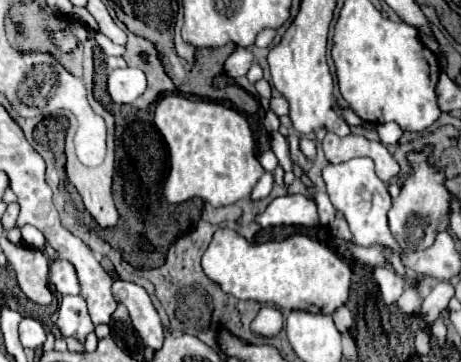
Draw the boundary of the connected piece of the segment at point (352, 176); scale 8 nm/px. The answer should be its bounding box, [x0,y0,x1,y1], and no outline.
[321,157,405,275]

